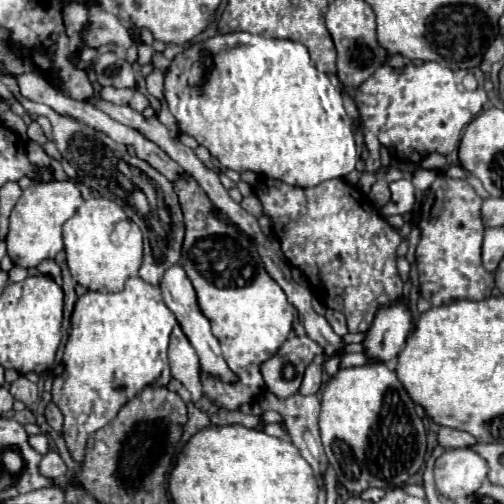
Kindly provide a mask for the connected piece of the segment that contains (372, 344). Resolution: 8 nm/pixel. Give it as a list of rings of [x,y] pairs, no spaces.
[[[392,304],[382,308],[366,332],[364,348],[370,360],[392,362],[402,350],[406,336],[410,332],[412,312],[404,304]]]

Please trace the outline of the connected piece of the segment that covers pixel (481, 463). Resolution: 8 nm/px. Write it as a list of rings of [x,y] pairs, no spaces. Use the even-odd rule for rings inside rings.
[[[472,448],[446,450],[434,464],[436,490],[452,502],[460,496],[474,494],[482,486],[486,474],[486,460]]]

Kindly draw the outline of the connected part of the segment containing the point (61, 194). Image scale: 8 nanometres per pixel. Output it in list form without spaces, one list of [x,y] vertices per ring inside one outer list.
[[[50,180],[26,188],[10,214],[10,228],[4,238],[8,258],[24,268],[38,266],[42,260],[52,260],[62,250],[62,224],[72,218],[82,202],[80,190],[72,180]]]

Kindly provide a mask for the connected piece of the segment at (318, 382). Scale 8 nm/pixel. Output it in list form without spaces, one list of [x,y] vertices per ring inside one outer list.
[[[324,354],[316,356],[312,360],[312,364],[308,364],[306,372],[304,372],[304,380],[300,386],[300,394],[308,396],[308,394],[316,394],[322,388],[322,380],[324,380],[324,372],[322,372],[322,364],[324,364]]]

